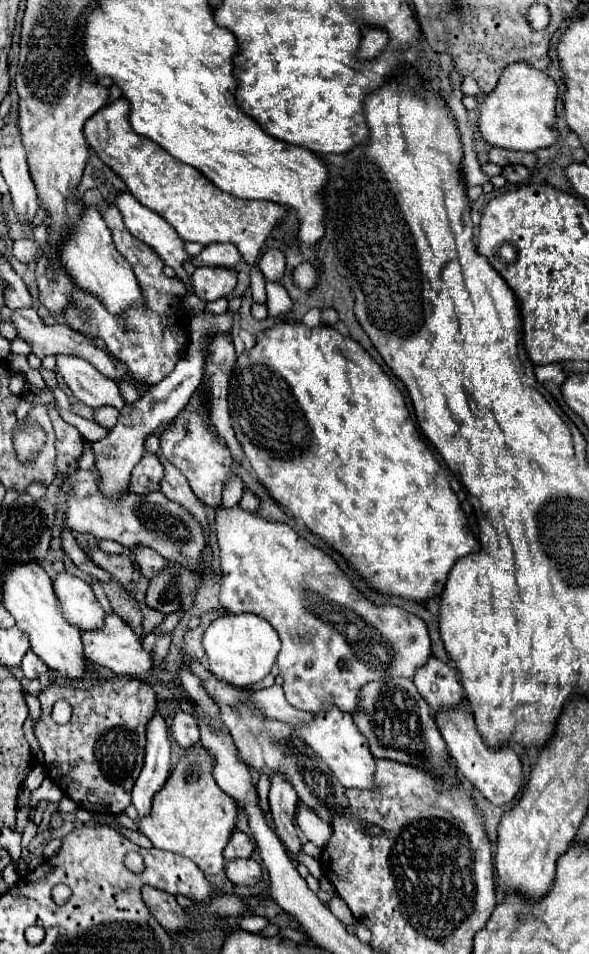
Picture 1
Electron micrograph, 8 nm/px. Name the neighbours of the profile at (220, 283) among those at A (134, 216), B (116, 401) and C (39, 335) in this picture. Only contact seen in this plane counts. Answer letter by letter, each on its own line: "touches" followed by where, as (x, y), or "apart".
A: touches (192, 284)
B: apart
C: apart

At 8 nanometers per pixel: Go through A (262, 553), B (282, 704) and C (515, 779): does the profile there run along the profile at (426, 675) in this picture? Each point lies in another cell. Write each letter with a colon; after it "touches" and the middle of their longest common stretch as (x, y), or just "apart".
A: touches (420, 666)
B: apart
C: touches (448, 708)

